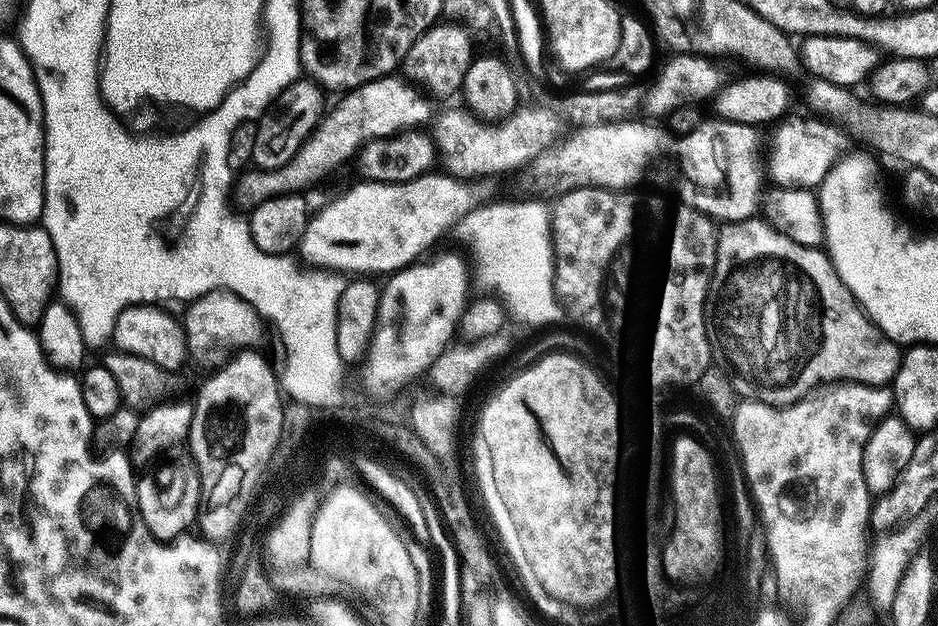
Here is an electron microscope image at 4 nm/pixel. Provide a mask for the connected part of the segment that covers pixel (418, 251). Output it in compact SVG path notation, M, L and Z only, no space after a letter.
M427 174L397 184L360 181L309 219L299 238L298 251L312 264L311 267L328 272L350 272L348 274L352 276L376 276L378 272L391 274L407 268L419 261L439 236L447 232L449 235L462 218L493 199L492 188L488 185L491 183L487 179L462 180L459 176L434 175Z

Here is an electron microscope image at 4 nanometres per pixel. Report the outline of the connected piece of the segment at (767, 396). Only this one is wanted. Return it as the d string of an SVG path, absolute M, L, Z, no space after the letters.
M753 218L750 220L737 220L727 225L728 233L723 233L722 240L730 251L736 255L736 269L732 272L732 281L728 284L730 294L728 300L728 312L726 314L726 326L728 328L728 340L732 343L732 364L739 375L744 376L752 384L755 395L766 404L787 406L803 400L815 393L818 386L828 386L833 382L851 382L854 384L878 384L888 386L895 381L896 372L900 369L902 359L901 345L891 340L887 334L875 322L869 318L863 306L856 301L852 291L845 286L842 278L836 272L832 264L831 255L820 248L802 246L794 242L786 234L782 234L777 228L772 227L767 219Z

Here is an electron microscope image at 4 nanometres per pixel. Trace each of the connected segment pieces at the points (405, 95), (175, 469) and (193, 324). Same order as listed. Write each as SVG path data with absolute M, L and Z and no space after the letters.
M396 74L366 82L362 86L345 91L341 96L344 97L333 108L331 105L327 109L326 115L288 165L276 168L273 172L248 170L241 175L245 175L241 180L239 177L235 181L234 200L241 209L253 210L273 196L299 193L302 190L300 188L320 179L331 168L338 167L351 156L353 159L358 150L372 140L392 137L405 130L419 129L424 126L420 124L427 125L434 116L431 104L433 101L417 85Z
M191 459L176 460L173 464L164 464L153 476L140 476L136 481L136 505L150 530L158 540L165 542L175 540L176 537L185 535L188 527L195 525L198 520L198 513L202 507L200 494L200 475L196 473L196 465Z
M207 292L185 308L188 309L182 315L182 329L191 363L201 364L207 370L215 370L233 354L251 349L260 336L256 312L232 292Z

